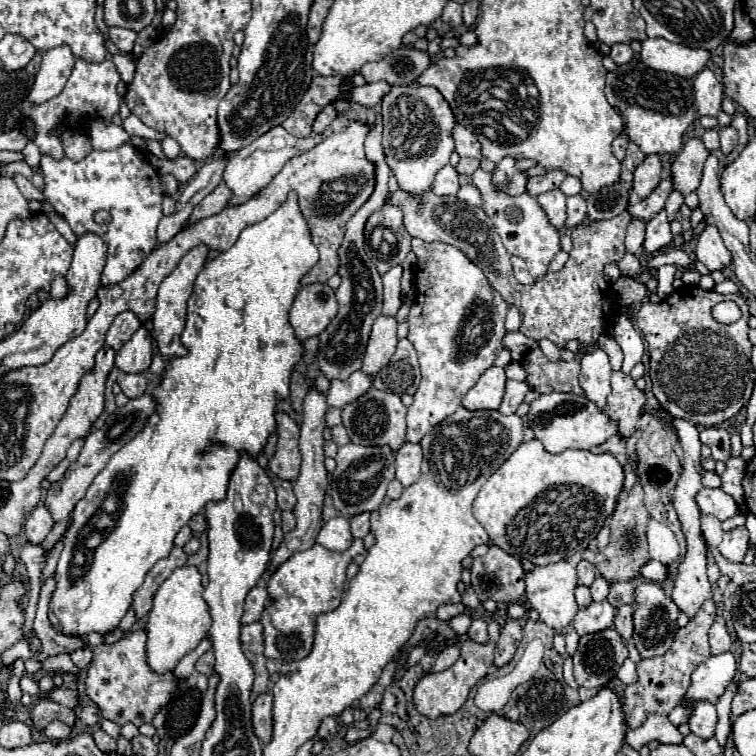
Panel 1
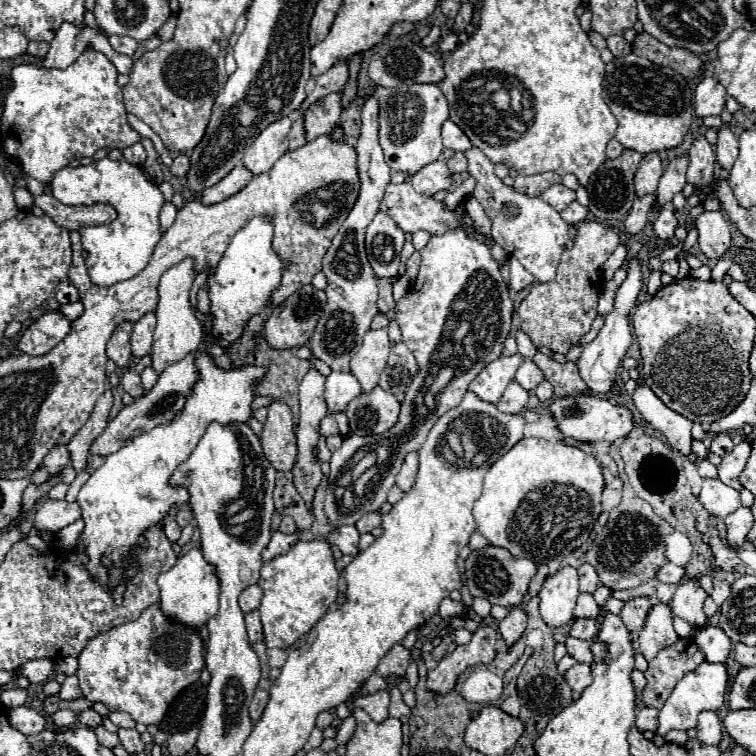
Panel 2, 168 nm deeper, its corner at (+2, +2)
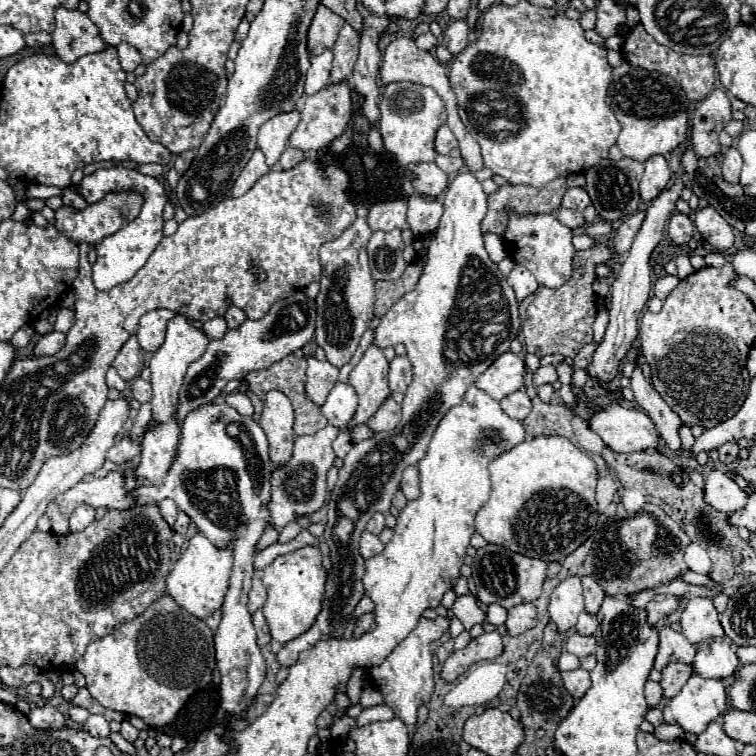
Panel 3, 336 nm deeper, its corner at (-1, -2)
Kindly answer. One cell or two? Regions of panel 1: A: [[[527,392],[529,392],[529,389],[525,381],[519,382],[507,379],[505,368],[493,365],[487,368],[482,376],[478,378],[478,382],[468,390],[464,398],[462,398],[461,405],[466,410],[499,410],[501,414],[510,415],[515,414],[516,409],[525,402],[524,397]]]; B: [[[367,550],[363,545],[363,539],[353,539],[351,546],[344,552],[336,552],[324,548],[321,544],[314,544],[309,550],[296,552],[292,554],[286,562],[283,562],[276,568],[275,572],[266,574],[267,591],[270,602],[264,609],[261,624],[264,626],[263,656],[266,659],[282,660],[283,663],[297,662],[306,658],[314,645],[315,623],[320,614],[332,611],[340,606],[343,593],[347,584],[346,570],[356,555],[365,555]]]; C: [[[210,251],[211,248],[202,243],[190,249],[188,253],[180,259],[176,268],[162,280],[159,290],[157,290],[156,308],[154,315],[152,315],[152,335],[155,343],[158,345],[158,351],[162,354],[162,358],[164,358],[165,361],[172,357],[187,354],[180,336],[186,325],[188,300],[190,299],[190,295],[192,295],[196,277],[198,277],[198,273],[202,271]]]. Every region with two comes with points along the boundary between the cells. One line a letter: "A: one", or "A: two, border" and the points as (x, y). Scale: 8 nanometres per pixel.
A: two, border (507, 379), (504, 382), (504, 391), (498, 406), (499, 409)
B: one
C: one

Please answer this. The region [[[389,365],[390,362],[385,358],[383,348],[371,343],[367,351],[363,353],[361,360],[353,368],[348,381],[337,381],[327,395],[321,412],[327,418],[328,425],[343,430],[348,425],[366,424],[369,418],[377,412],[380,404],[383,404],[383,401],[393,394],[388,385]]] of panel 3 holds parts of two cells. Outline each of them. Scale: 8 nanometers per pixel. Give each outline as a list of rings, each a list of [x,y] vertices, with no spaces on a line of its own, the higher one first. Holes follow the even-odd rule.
[[[371,343],[349,375],[348,383],[359,396],[357,410],[350,425],[366,424],[380,404],[392,395],[388,385],[390,362],[383,348]]]
[[[337,381],[329,394],[321,412],[327,418],[328,425],[340,430],[350,425],[358,405],[359,396],[348,381]]]

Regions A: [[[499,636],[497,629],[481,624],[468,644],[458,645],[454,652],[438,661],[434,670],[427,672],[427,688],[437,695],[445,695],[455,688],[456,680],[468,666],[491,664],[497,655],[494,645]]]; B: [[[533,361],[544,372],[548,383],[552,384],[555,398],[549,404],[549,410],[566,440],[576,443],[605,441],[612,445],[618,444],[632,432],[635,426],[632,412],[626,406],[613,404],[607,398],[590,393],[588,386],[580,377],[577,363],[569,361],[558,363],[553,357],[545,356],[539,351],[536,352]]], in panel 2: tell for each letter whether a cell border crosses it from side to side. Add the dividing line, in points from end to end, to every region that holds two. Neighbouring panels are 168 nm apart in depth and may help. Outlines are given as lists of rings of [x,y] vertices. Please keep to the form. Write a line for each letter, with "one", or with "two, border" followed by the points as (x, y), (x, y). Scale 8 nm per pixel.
A: one
B: two, border (588, 392), (557, 396), (555, 398)

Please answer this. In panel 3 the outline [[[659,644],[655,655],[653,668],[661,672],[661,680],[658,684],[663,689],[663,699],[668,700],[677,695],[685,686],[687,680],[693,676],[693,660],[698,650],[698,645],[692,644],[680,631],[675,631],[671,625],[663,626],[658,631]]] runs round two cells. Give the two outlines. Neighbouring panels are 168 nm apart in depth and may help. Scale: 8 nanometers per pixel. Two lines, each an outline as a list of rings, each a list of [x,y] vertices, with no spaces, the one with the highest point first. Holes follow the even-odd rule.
[[[667,625],[658,631],[658,636],[658,651],[653,664],[655,670],[661,671],[670,662],[693,663],[698,645],[692,644],[683,633]]]
[[[670,662],[660,672],[661,680],[658,684],[663,689],[663,699],[668,700],[677,695],[681,688],[685,686],[687,680],[693,676],[694,668],[692,664]]]

